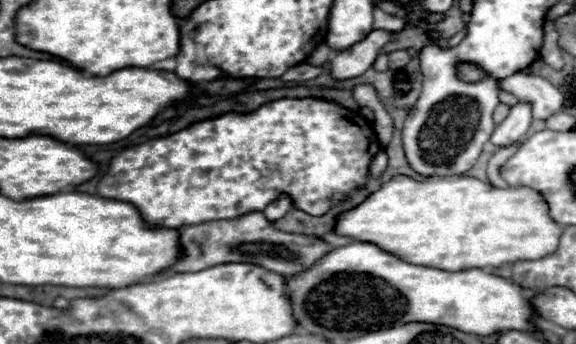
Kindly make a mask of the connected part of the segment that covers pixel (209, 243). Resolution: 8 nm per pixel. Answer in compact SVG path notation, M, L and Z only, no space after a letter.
M250 213L238 219L226 221L206 221L200 225L184 225L180 231L180 243L184 247L184 257L168 271L202 271L222 263L254 263L272 269L280 275L294 277L310 269L316 261L328 255L334 247L314 235L284 233L270 225L264 213Z

